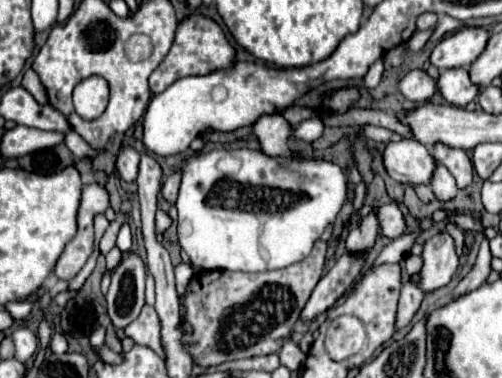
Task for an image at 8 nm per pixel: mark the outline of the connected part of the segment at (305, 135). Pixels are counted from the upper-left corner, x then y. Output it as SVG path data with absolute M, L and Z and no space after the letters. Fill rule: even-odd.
M313 117L313 119L307 119L303 123L299 123L295 129L293 129L293 137L295 139L303 139L303 141L315 141L317 137L321 137L323 133L323 123L319 117Z

